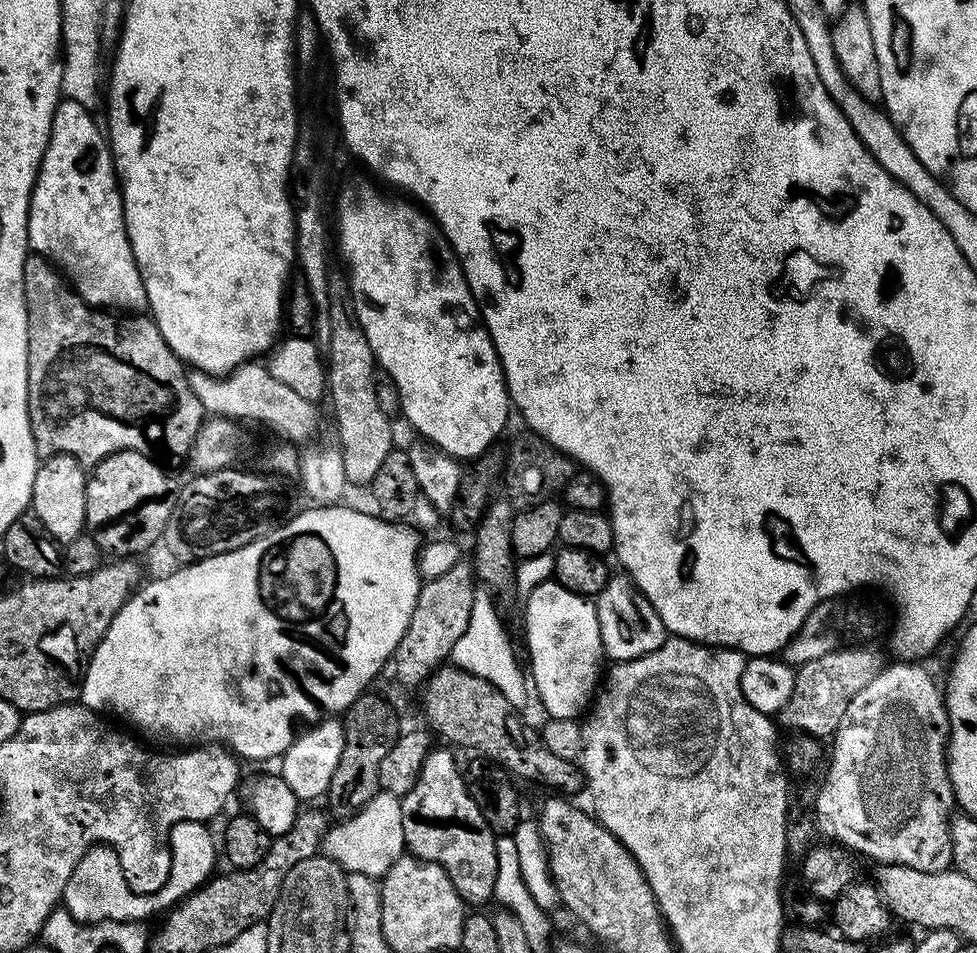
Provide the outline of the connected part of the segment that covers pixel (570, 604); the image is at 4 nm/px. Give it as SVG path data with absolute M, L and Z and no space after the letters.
M555 580L541 583L526 600L524 626L535 693L537 690L547 717L577 719L580 709L586 708L595 695L605 657L595 603L574 595Z

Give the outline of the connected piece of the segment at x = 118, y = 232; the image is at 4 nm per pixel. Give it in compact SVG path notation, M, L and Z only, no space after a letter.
M67 98L61 99L54 110L50 138L40 159L40 172L32 187L32 201L28 207L28 246L35 255L55 265L89 306L97 310L140 314L148 308L146 286L124 228L124 197L120 195L114 157L101 125L100 128L96 125L88 111L89 105Z

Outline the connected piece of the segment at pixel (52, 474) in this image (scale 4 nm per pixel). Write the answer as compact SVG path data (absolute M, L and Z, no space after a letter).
M58 454L41 459L34 474L34 490L32 491L31 515L38 521L41 529L47 532L57 545L69 544L74 538L85 535L86 525L86 486L89 473L85 465L72 456Z

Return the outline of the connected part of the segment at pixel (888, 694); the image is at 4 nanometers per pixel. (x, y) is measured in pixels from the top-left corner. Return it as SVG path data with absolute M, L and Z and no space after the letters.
M889 663L882 672L878 673L868 686L863 687L855 695L854 700L847 707L845 717L842 718L841 724L834 733L834 739L831 741L831 743L833 742L832 765L829 766L828 774L824 778L824 786L816 796L816 816L814 815L814 820L819 827L820 824L824 827L826 835L833 836L831 839L837 845L843 846L856 854L861 852L862 855L869 856L872 862L901 864L902 866L910 866L914 870L926 870L927 872L942 872L952 864L952 839L950 838L952 826L950 817L953 815L954 805L956 804L956 796L952 793L952 783L948 773L948 757L946 755L950 735L948 711L944 708L941 685L936 685L935 678L923 668L925 666L923 663L895 663Z

